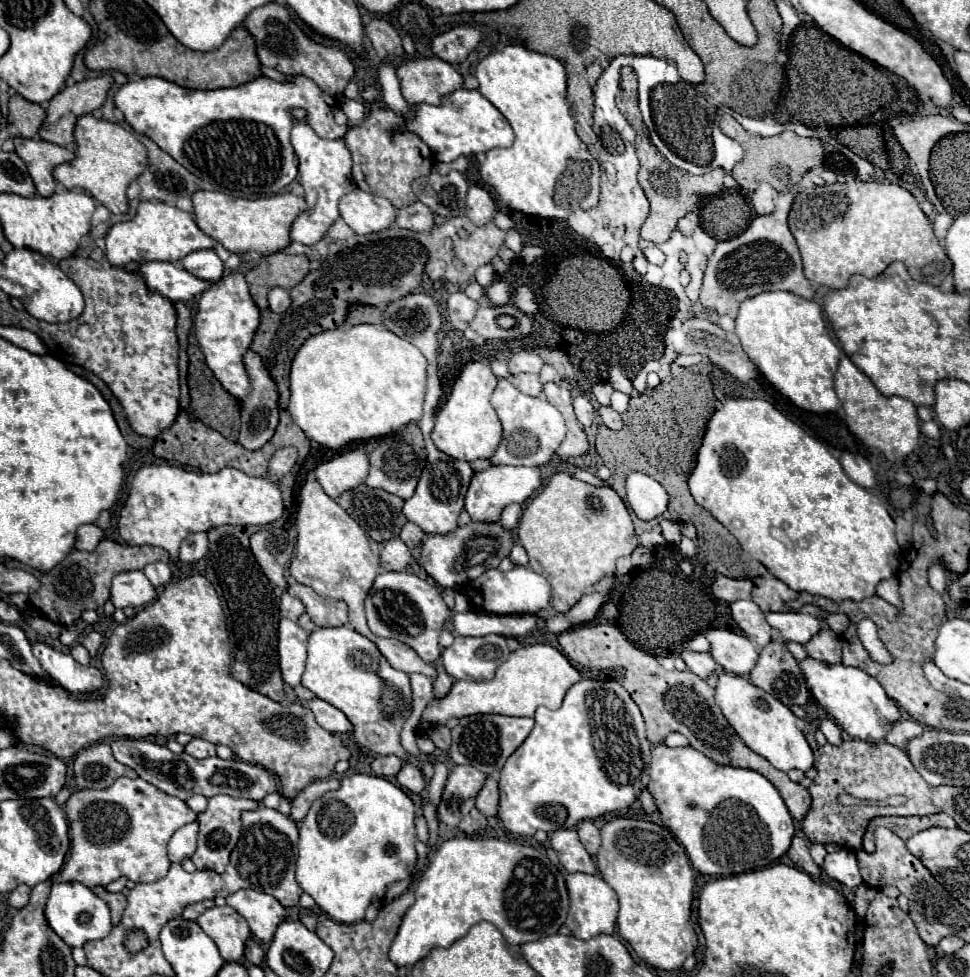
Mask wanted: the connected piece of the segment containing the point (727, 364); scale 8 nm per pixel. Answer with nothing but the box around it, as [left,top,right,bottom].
[665,318,759,382]

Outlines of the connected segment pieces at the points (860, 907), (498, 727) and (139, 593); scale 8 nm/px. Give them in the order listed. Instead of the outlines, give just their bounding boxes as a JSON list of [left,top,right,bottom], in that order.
[[853,884,875,920],[449,714,535,774],[111,570,157,608]]

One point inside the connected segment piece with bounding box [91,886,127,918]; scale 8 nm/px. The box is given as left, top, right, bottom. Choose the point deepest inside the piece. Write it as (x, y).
(116, 901)

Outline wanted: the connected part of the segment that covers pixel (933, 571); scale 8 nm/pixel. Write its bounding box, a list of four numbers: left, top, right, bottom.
[928,564,947,593]

